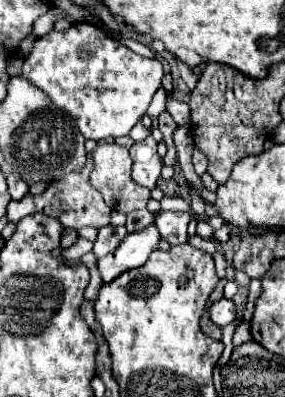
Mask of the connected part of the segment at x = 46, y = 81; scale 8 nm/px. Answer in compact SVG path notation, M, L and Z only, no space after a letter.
M74 23L66 31L50 31L36 39L24 59L22 77L40 87L56 107L68 111L86 139L128 135L146 115L164 71L158 59L146 59L106 37L92 23Z

